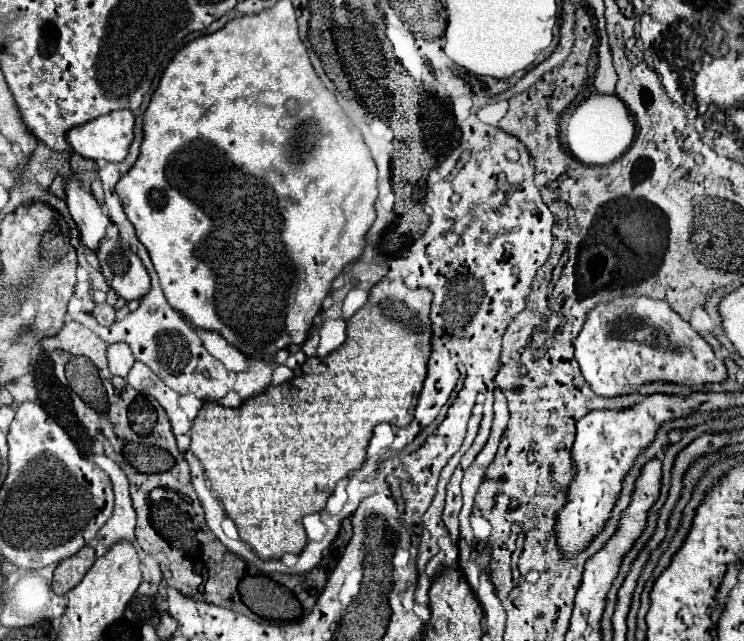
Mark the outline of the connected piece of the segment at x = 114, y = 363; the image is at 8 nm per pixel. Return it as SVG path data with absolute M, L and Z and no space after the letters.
M116 342L112 346L108 346L108 362L110 362L110 372L114 376L126 376L134 364L134 356L128 348L128 344L124 342Z

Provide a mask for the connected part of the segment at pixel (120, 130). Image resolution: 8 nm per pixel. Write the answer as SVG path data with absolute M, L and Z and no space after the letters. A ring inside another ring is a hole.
M120 110L90 120L84 126L74 126L72 130L68 130L66 140L70 148L84 158L120 162L126 158L132 144L132 128L134 114L128 110Z

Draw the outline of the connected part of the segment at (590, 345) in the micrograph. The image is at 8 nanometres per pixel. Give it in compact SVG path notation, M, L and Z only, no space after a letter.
M618 296L612 304L596 304L574 340L574 354L582 376L600 396L632 392L638 384L654 380L696 386L726 378L724 362L714 356L710 344L668 302L648 296Z

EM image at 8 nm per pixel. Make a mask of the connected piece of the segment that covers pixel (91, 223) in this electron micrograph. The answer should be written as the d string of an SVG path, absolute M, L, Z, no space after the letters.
M66 178L64 192L70 216L78 224L84 244L96 250L100 240L106 236L106 226L110 224L110 218L102 212L102 206L98 206L96 198L78 180Z

